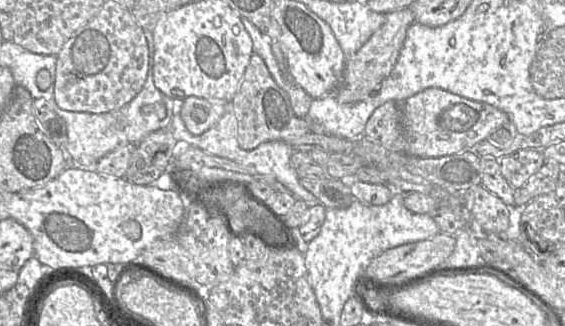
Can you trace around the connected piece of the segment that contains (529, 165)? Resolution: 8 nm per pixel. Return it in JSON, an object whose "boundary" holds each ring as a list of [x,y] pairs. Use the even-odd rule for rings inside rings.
{"boundary":[[[523,149],[500,158],[499,165],[502,176],[517,190],[536,174],[545,161],[541,150]]]}

